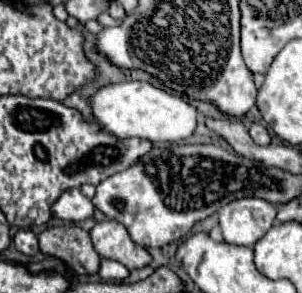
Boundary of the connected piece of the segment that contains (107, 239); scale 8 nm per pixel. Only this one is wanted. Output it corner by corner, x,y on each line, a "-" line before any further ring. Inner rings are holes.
114,220
98,222
90,230
90,236
92,236
96,252
102,258
118,260
130,270
144,268
152,262
150,252
146,248
134,244
128,230
120,222
114,222

